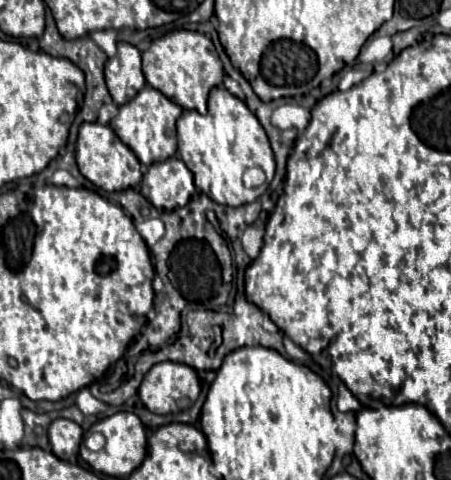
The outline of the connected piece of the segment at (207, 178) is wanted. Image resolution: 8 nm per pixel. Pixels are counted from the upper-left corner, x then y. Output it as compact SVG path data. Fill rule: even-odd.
M218 85L210 91L206 115L200 115L198 111L182 111L176 123L176 132L180 159L194 173L194 185L216 203L240 207L256 201L270 185L274 177L274 153L266 131L246 103L234 97L226 87ZM254 165L264 169L266 183L256 189L248 189L242 183L242 175Z

